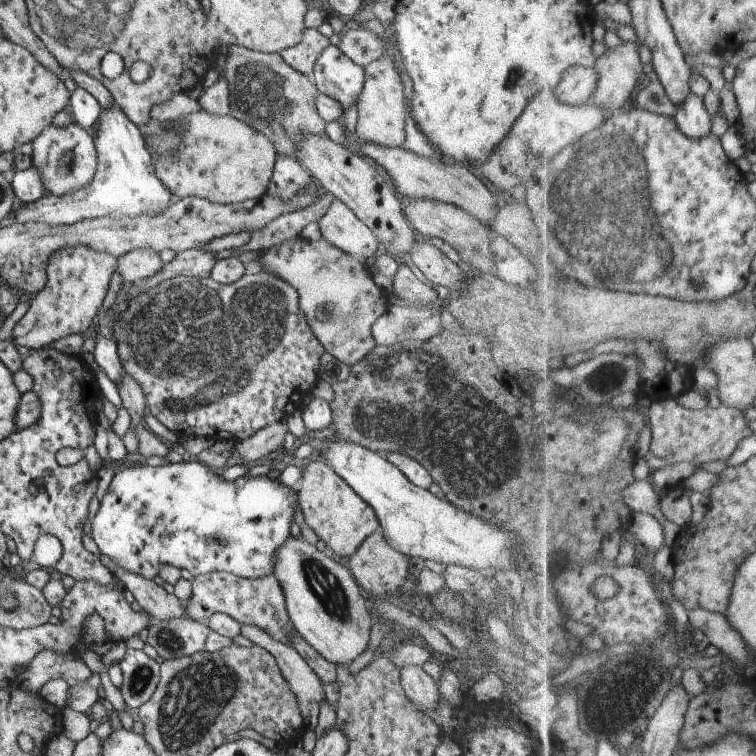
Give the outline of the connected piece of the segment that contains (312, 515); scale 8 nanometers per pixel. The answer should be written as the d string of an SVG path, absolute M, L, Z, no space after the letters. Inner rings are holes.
M317 460L310 462L301 470L299 488L295 494L305 524L339 560L349 557L359 544L378 528L378 520L371 506L363 502L329 466Z

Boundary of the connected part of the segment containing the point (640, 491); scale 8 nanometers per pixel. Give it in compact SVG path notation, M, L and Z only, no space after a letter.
M635 480L631 486L620 490L620 493L632 514L645 512L645 514L657 516L663 524L664 530L673 535L680 531L681 527L665 518L665 515L661 512L661 499L657 491L658 489L653 483L651 484L646 480Z

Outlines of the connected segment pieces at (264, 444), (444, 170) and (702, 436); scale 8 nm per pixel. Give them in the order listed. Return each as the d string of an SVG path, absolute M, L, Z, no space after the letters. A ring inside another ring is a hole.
M283 418L283 420L264 426L259 432L238 443L236 453L241 457L243 463L255 462L265 454L275 452L281 446L283 435L286 432L288 430L285 425L285 418Z
M365 141L359 146L361 155L369 157L379 165L391 179L396 194L405 199L432 199L450 203L472 216L486 228L489 228L496 214L495 196L459 163L445 162L441 159L424 158L401 147L383 147L376 143Z
M664 398L654 400L649 413L652 427L651 454L669 464L693 462L700 466L715 460L728 460L741 446L741 442L754 433L748 426L749 420L744 410L724 403L717 408L688 409L677 404L674 398Z

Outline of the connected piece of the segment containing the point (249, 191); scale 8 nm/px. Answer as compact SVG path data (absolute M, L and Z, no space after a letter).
M201 109L177 118L166 121L166 130L180 137L170 153L162 155L145 144L155 177L170 193L171 205L182 199L237 205L247 200L257 201L266 194L275 153L272 143L264 135L229 114L215 116Z

